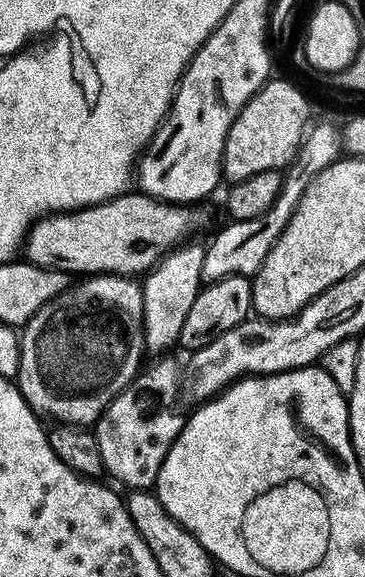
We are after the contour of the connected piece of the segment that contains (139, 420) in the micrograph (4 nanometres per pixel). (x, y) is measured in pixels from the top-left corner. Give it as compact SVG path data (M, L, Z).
M173 355L156 358L153 369L146 368L110 401L95 423L95 436L99 455L103 455L105 473L122 481L133 491L149 491L156 486L167 451L173 440L181 434L182 418L177 418L165 405L177 401L177 388L181 385L181 365Z

